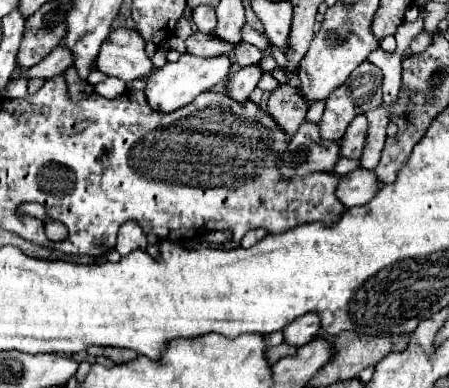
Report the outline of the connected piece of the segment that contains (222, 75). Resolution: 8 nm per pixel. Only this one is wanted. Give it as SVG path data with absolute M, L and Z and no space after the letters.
M183 52L177 62L167 62L163 68L157 68L155 72L151 72L145 94L153 108L171 112L171 110L177 110L177 108L193 102L201 92L211 90L215 84L229 80L229 74L231 74L231 60L227 56L201 58L201 56Z

